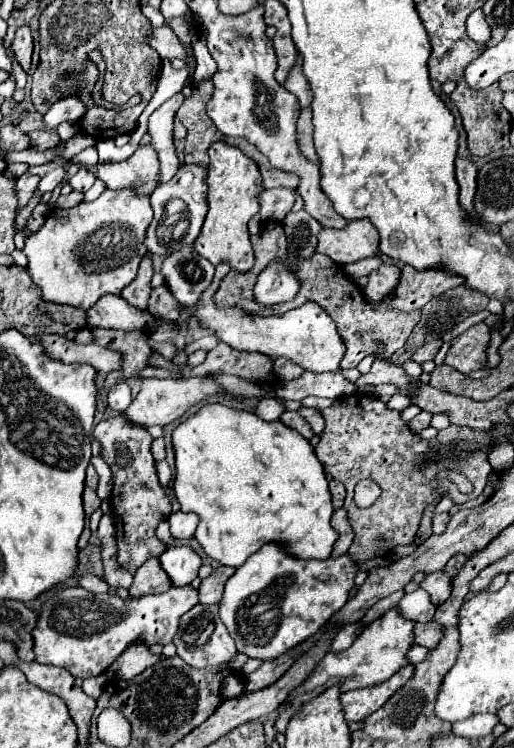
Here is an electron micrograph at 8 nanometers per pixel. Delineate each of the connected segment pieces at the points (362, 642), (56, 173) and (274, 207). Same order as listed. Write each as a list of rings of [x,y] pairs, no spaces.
[[[397,607],[389,609],[385,615],[381,615],[379,619],[375,619],[373,623],[369,623],[363,633],[355,639],[355,643],[341,651],[341,653],[329,653],[325,655],[319,665],[315,667],[313,675],[303,683],[299,685],[293,693],[291,693],[291,707],[285,715],[281,715],[275,723],[277,731],[285,731],[285,725],[289,721],[289,717],[293,713],[297,713],[297,709],[317,697],[319,693],[323,693],[327,687],[331,685],[341,685],[341,691],[351,691],[351,689],[361,689],[361,687],[371,687],[371,685],[377,685],[377,683],[383,683],[387,681],[391,675],[395,675],[403,665],[407,665],[407,653],[409,649],[415,645],[415,633],[413,633],[413,627],[415,627],[415,621],[409,621],[405,619]]]
[[[65,163],[65,165],[57,165],[55,169],[51,169],[45,177],[41,178],[41,183],[39,183],[39,195],[43,195],[45,191],[51,191],[51,189],[55,189],[55,185],[65,177],[65,173],[67,173],[67,167],[69,163]]]
[[[269,189],[259,195],[261,203],[261,217],[263,221],[283,221],[285,215],[291,211],[297,197],[297,189]]]

